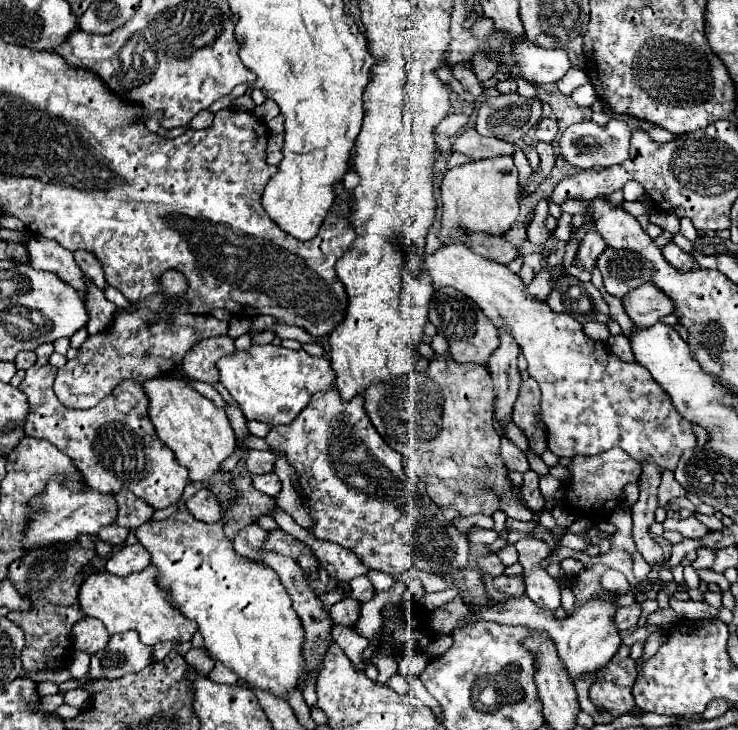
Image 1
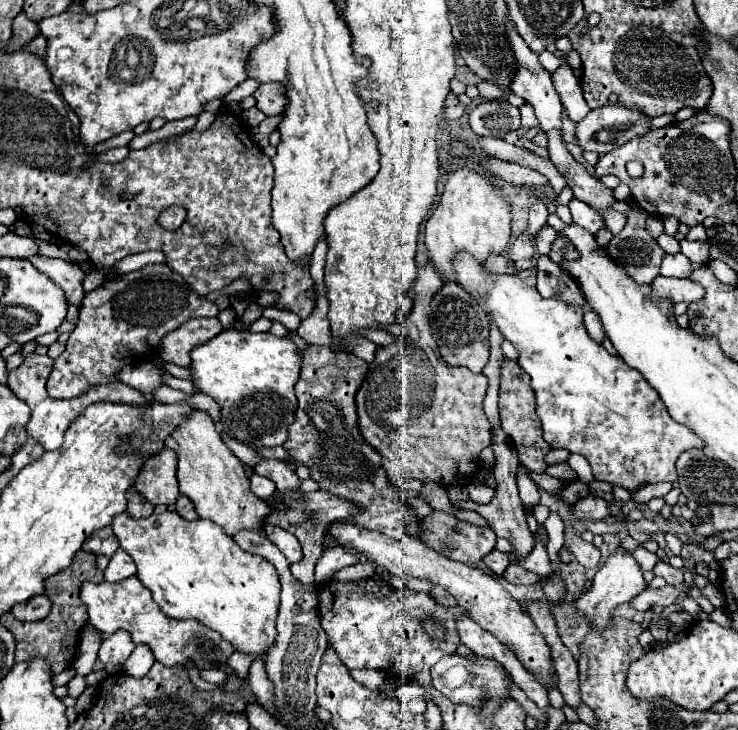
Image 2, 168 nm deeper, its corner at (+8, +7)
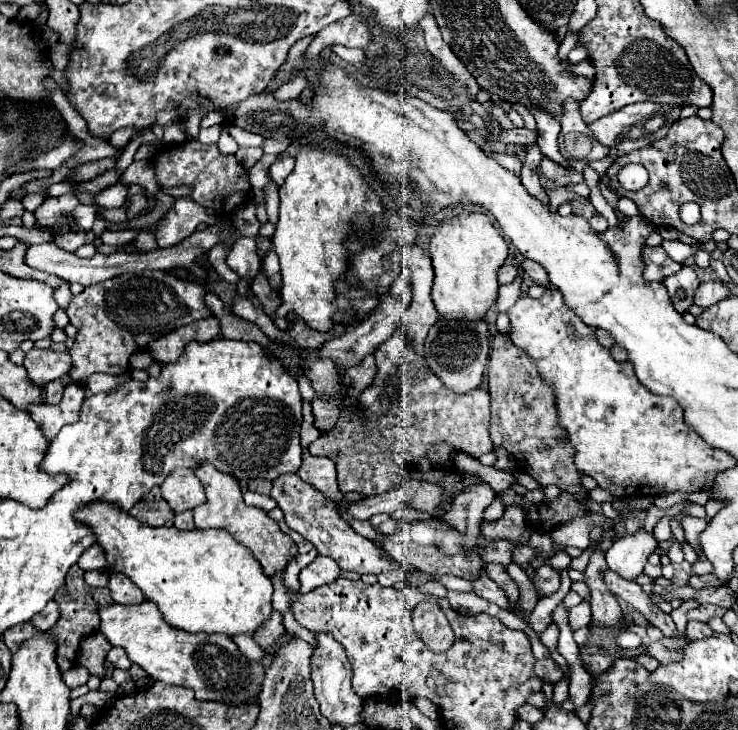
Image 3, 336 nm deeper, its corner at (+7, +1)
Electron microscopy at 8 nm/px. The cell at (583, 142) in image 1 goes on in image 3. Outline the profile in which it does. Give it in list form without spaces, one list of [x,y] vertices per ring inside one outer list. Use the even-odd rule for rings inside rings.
[[[643,101],[635,103],[629,107],[623,107],[607,117],[601,117],[589,125],[589,129],[595,133],[599,143],[603,143],[609,149],[617,149],[621,155],[631,153],[641,147],[649,147],[653,141],[661,139],[667,135],[669,127],[679,119],[681,115],[681,105],[671,105],[671,103],[653,103],[653,101]]]

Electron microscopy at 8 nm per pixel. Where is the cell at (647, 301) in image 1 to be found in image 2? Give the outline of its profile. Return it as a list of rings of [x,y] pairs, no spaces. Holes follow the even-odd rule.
[[[660,275],[650,283],[650,287],[652,287],[650,291],[652,301],[670,299],[672,303],[680,303],[680,301],[692,303],[692,301],[702,299],[704,295],[704,289],[690,279],[668,279]]]

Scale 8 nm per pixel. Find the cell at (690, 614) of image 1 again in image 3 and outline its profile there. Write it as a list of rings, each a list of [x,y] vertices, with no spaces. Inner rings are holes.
[[[639,529],[633,535],[625,535],[615,539],[613,545],[607,549],[607,563],[609,569],[619,573],[625,579],[633,579],[643,571],[647,557],[657,549],[657,539],[653,533]]]

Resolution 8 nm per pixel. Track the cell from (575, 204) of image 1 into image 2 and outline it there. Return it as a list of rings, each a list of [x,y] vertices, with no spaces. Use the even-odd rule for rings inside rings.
[[[478,137],[478,143],[482,147],[482,151],[490,157],[502,159],[502,161],[510,161],[510,163],[518,163],[524,167],[532,167],[536,171],[540,171],[542,175],[546,175],[556,194],[559,194],[567,185],[563,175],[559,173],[558,169],[550,163],[550,159],[542,159],[536,153],[522,149],[518,145],[506,143],[502,139],[490,139],[490,137]]]

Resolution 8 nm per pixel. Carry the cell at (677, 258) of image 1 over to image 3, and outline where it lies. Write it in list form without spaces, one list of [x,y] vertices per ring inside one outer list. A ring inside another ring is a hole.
[[[685,265],[677,275],[667,277],[663,283],[669,291],[669,297],[671,297],[671,303],[673,303],[675,311],[681,313],[681,315],[687,313],[689,307],[693,305],[693,295],[699,287],[699,279],[697,279],[695,271]]]

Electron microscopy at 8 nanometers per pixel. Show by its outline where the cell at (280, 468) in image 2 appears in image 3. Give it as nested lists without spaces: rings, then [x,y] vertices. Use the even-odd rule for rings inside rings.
[[[281,475],[279,479],[275,479],[271,497],[277,501],[277,507],[283,511],[287,527],[297,531],[309,543],[313,543],[319,555],[327,555],[335,559],[341,571],[351,571],[357,575],[363,575],[363,573],[379,575],[381,571],[389,571],[399,565],[395,559],[393,561],[383,559],[381,547],[375,547],[369,539],[357,535],[351,529],[351,525],[345,519],[341,519],[337,505],[331,499],[327,499],[321,491],[317,491],[313,485],[299,479],[297,475]]]

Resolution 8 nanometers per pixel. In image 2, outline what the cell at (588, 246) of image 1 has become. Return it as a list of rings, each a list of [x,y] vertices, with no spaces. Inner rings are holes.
[[[572,199],[568,207],[570,207],[570,213],[572,213],[572,217],[574,217],[574,223],[580,225],[582,229],[586,229],[588,233],[596,233],[596,231],[600,231],[600,229],[604,227],[602,217],[598,217],[596,211],[594,211],[592,207],[584,205],[582,201]]]

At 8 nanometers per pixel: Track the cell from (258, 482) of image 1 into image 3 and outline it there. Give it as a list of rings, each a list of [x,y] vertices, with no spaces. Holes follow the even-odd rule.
[[[245,491],[243,493],[243,501],[247,505],[263,509],[263,511],[271,511],[275,507],[275,501],[271,497],[265,497],[265,495],[259,495],[259,493],[253,493],[253,491]]]

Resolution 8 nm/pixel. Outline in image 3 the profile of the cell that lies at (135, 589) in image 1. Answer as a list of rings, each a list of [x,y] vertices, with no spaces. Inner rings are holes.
[[[143,601],[141,605],[109,605],[99,609],[101,627],[99,631],[115,647],[123,647],[153,681],[173,683],[189,687],[201,701],[219,701],[233,707],[259,703],[261,683],[265,679],[265,665],[245,661],[245,655],[237,649],[225,635],[205,635],[205,633],[185,633],[171,627],[161,619],[157,605]]]

